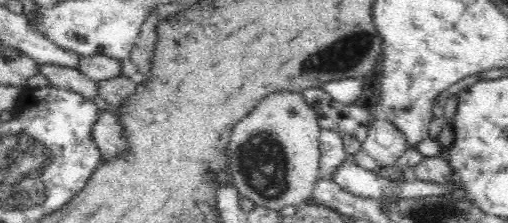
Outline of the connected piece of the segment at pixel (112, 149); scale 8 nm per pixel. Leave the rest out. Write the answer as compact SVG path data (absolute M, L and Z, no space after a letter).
M103 110L92 129L92 138L103 159L121 159L128 148L126 133L114 112Z

